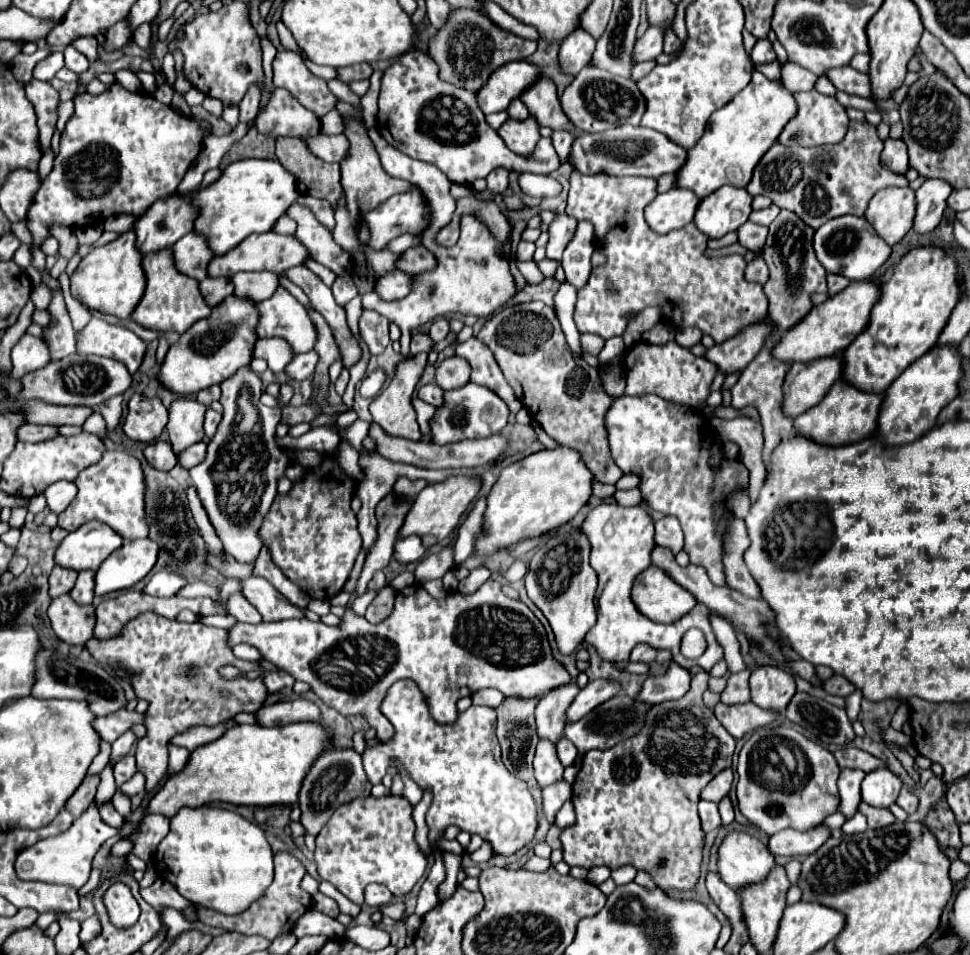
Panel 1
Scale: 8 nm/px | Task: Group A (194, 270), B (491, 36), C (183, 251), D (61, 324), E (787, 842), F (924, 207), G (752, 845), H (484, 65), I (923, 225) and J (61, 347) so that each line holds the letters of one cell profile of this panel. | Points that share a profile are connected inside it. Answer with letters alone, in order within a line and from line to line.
A C
B H
D J
E
F I
G

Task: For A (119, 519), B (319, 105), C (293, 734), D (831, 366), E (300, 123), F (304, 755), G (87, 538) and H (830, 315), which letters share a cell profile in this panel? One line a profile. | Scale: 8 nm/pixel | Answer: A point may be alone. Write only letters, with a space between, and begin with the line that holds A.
A
B
C F
D
E
G
H

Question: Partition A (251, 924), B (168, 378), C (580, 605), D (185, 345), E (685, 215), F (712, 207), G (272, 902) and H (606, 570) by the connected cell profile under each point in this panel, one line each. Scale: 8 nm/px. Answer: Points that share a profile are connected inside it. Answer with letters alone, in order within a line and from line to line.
A G
B D
C
E
F
H

